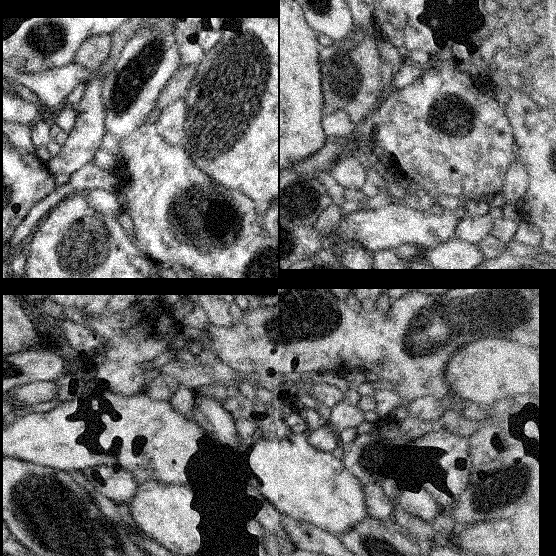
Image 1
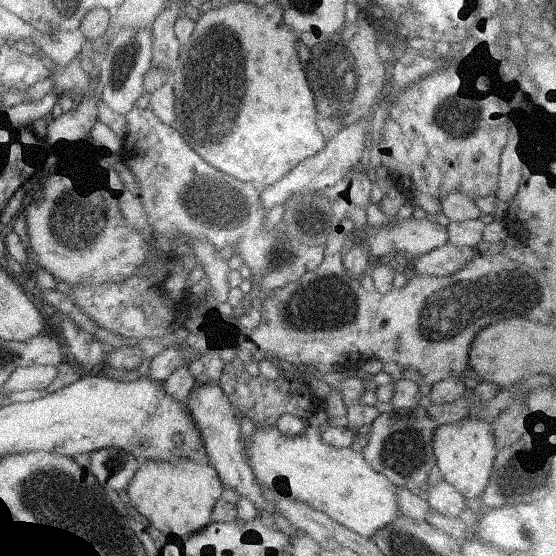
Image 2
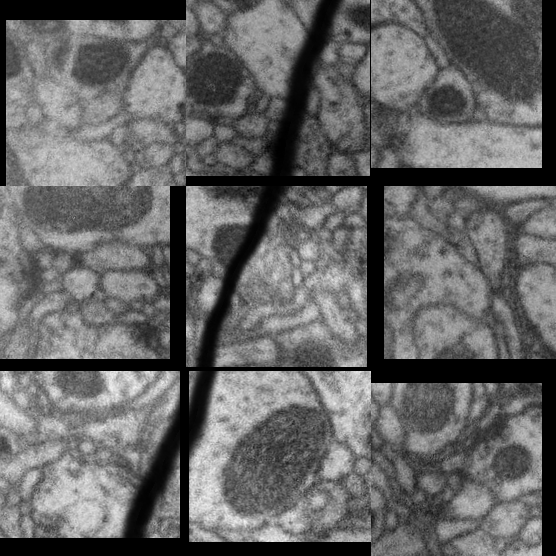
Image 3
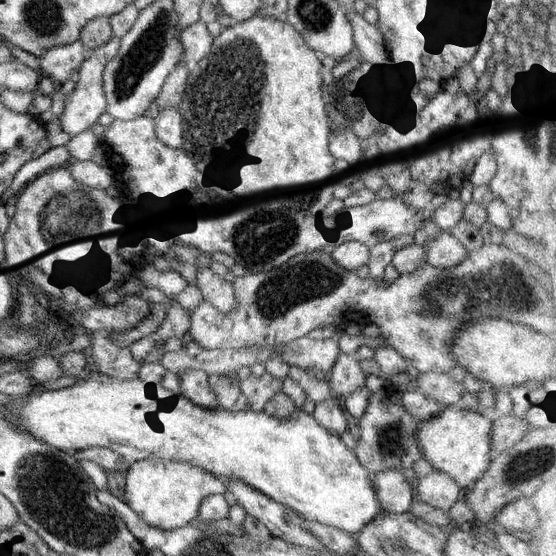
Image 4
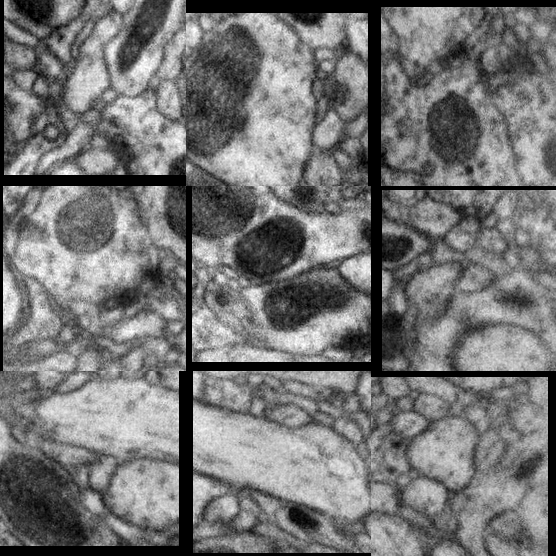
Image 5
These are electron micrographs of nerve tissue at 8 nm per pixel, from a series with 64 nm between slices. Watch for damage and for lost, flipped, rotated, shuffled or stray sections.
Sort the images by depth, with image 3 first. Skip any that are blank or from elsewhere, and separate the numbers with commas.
3, 2, 1, 4, 5

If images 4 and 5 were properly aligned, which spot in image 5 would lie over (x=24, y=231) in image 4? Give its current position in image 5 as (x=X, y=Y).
(x=44, y=231)

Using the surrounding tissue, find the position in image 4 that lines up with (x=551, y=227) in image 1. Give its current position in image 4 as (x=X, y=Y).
(x=523, y=207)

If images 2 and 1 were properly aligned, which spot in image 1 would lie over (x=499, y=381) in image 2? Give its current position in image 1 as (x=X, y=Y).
(x=480, y=403)

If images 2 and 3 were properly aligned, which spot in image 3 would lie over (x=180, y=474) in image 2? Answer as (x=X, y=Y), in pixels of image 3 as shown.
(x=382, y=83)

